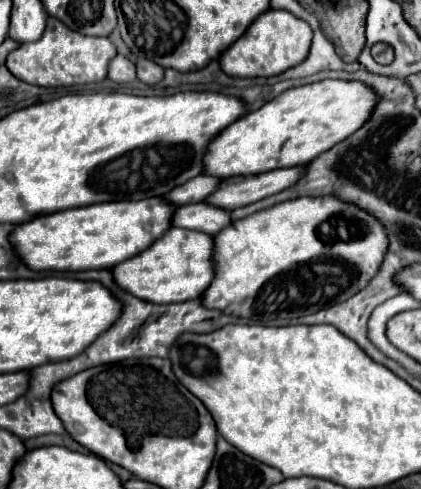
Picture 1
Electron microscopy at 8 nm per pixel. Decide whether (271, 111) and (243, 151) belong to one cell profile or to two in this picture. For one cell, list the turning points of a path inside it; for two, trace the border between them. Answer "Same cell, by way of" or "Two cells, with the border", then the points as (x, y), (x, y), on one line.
Same cell, by way of (258, 131)

